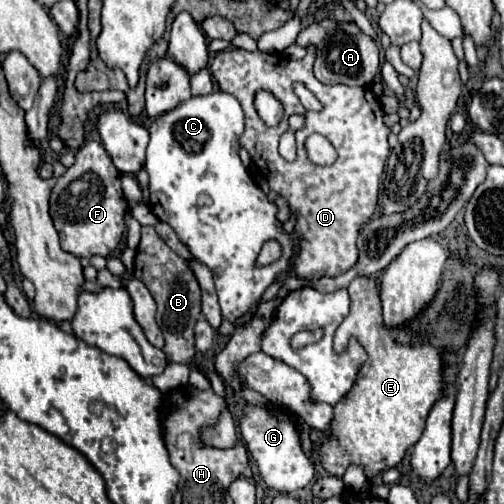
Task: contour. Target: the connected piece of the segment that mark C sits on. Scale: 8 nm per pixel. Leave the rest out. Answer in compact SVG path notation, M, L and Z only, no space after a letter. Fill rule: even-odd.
M215 90L205 96L191 96L189 100L183 100L177 108L157 116L147 130L151 136L145 158L151 190L149 208L161 222L169 222L175 228L181 242L187 244L189 252L199 262L211 268L223 318L235 322L259 300L265 288L273 284L277 274L287 272L289 260L293 256L293 242L291 236L281 230L281 222L277 220L277 206L269 202L267 194L263 194L259 186L255 186L239 160L239 138L245 130L243 108L233 94ZM271 238L281 244L283 254L273 264L257 266L257 254L261 252L261 246Z

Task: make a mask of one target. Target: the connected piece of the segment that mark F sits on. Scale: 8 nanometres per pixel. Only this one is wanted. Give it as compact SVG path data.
M85 140L81 148L77 150L77 160L63 176L57 178L53 190L51 190L51 200L49 200L49 212L51 220L59 232L61 238L61 248L77 258L91 258L95 254L99 256L109 256L121 242L125 228L125 214L127 214L127 200L121 192L121 174L109 160L105 148L101 148L99 142L95 140Z

